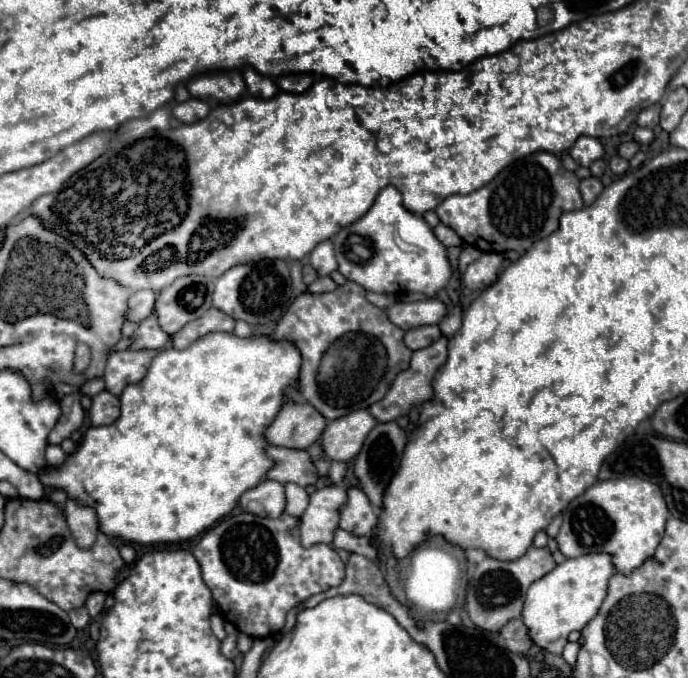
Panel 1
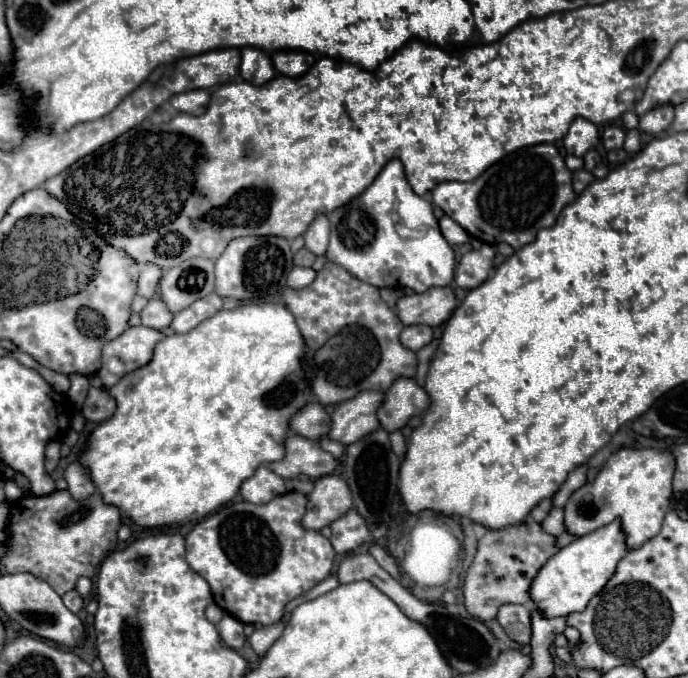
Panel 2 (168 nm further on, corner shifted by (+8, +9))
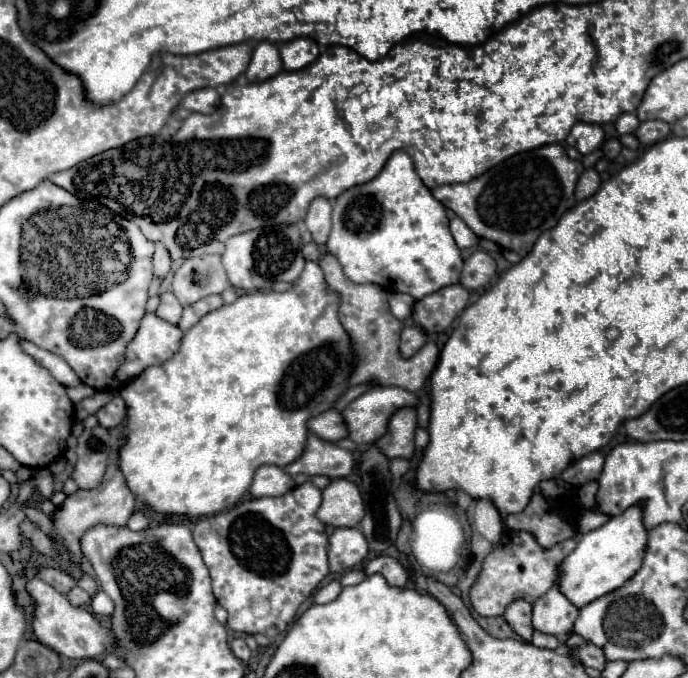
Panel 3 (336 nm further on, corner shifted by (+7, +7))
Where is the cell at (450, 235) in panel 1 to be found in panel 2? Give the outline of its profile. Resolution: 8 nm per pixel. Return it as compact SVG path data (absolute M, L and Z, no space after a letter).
M442 216L442 218L438 220L438 224L440 224L440 232L442 232L442 236L444 236L450 244L466 244L466 242L470 240L468 232L466 232L464 228L460 228L452 218Z

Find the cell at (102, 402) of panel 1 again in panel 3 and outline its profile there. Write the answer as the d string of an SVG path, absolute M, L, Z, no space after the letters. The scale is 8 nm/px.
M115 396L107 406L103 406L97 412L99 424L103 428L117 428L119 424L123 424L125 416L127 416L127 406L125 406L125 402L123 402L121 396Z

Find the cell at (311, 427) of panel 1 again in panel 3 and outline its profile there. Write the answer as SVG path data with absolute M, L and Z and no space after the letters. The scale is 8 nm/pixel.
M327 410L315 418L309 420L309 430L313 434L317 434L319 438L323 440L329 440L329 442L339 442L343 438L347 438L347 424L341 416L339 410Z

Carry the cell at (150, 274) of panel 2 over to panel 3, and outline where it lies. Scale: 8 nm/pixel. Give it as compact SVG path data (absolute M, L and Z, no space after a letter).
M159 242L155 256L153 256L153 266L155 266L155 276L167 276L167 272L171 270L171 258L167 254L167 248Z

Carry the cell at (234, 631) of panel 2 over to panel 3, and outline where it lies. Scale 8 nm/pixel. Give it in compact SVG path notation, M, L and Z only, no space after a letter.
M235 638L235 640L231 642L231 650L233 650L233 654L235 654L239 660L243 660L243 662L247 662L247 660L251 658L251 650L247 648L245 640L241 640L241 638Z

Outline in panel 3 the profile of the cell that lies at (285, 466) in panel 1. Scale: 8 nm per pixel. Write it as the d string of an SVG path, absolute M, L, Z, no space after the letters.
M309 434L305 452L299 460L291 462L285 472L287 474L307 474L307 476L329 476L329 478L345 478L351 474L355 466L355 458L349 450L327 442L315 434Z

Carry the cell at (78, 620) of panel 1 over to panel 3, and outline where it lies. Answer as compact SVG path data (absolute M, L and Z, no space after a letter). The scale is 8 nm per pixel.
M75 586L71 592L67 592L67 598L69 598L69 602L73 606L87 606L91 602L91 596L83 588L79 588L79 586Z

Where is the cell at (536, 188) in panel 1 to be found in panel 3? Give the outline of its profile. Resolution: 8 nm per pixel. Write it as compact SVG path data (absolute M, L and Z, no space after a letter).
M549 144L541 146L529 152L515 154L507 158L505 162L497 164L495 168L487 170L485 174L473 178L465 184L443 184L433 188L433 196L445 204L445 208L451 208L479 238L487 238L497 242L499 246L517 252L519 256L527 256L531 252L531 246L539 238L541 232L553 228L559 218L575 206L575 184L579 176L583 174L583 164L577 160L571 160L561 144Z

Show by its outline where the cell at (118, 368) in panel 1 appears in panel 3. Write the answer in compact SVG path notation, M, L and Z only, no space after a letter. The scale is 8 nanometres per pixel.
M145 314L137 336L127 346L125 364L117 370L117 378L125 382L149 366L163 364L175 354L175 350L179 350L181 338L183 330L179 330L179 326L163 322L157 314Z

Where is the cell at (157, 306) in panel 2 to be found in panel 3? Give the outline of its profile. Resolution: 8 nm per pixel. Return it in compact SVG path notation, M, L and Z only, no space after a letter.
M163 292L161 294L161 304L157 308L157 316L171 322L171 324L177 324L179 318L183 314L183 306L181 302L171 294L171 292Z

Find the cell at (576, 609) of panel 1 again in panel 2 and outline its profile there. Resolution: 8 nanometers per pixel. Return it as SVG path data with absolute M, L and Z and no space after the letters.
M618 520L608 526L602 526L600 530L594 530L592 534L576 538L572 544L558 550L532 580L528 594L534 608L538 608L546 618L558 618L568 616L572 612L582 612L588 606L590 598L596 596L610 580L618 560L624 554L626 554L626 542Z

